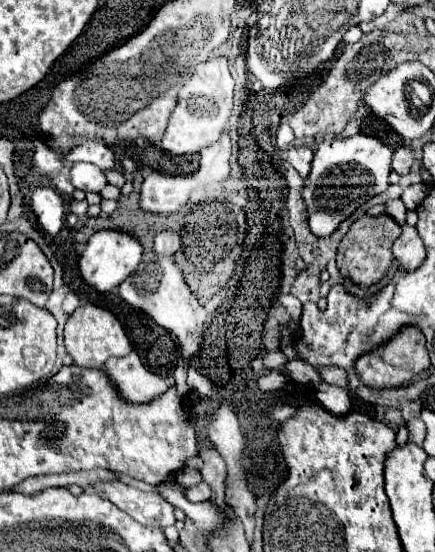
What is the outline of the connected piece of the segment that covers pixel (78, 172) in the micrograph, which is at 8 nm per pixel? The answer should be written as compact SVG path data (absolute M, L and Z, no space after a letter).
M77 162L71 168L71 182L75 188L83 190L83 192L101 192L107 184L105 174L93 166L93 164L85 164L85 162Z

